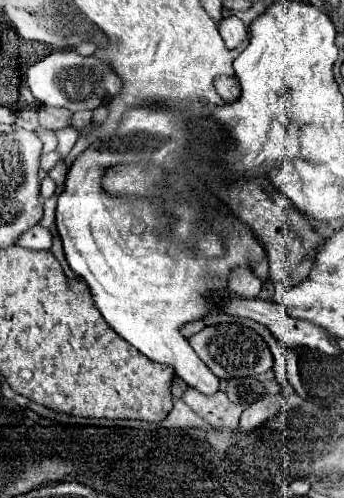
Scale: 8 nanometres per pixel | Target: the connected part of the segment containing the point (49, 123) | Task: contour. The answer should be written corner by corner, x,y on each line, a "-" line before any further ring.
55,111
55,115
47,117
47,119
41,119
41,127
45,129
51,129
51,131
57,131
57,129
63,129
69,125
69,119
71,119
71,113
69,111

